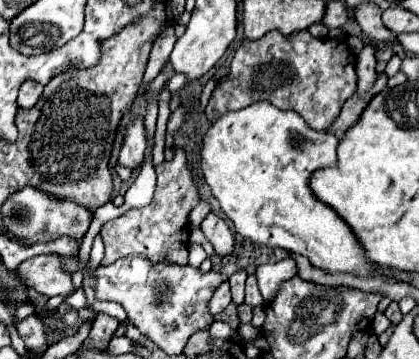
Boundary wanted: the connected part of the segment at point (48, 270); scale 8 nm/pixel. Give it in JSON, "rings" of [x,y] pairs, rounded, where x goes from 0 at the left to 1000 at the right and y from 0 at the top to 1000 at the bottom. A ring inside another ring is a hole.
{"rings":[[[136,702],[84,713],[55,730],[41,752],[60,774],[60,791],[93,819],[160,825],[174,813],[169,763],[146,752],[146,708]]]}

